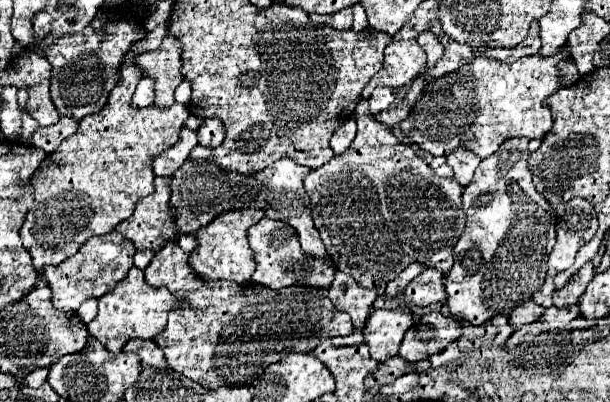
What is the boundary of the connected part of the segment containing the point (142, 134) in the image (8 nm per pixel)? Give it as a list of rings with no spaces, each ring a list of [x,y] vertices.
[[[165,24],[157,26],[145,40],[137,42],[127,52],[121,66],[121,78],[117,88],[111,90],[107,104],[97,114],[85,116],[79,122],[79,130],[61,142],[55,152],[47,154],[35,170],[31,178],[35,202],[21,226],[21,240],[37,272],[73,256],[91,236],[109,234],[119,222],[133,214],[135,202],[153,192],[153,160],[177,142],[179,130],[189,116],[183,104],[173,104],[169,108],[133,108],[131,104],[133,90],[141,80],[133,56],[159,48],[165,32]]]

